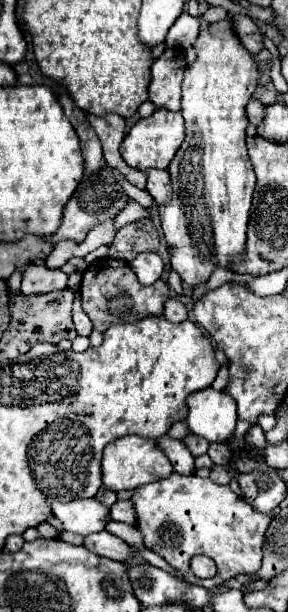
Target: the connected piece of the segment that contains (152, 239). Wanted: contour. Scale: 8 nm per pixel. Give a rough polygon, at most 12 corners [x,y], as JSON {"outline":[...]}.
{"outline":[[149,218],[123,226],[109,256],[131,262],[157,252],[159,232]]}

